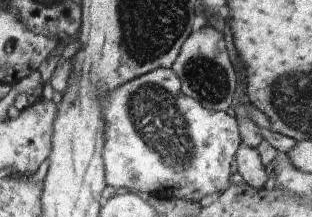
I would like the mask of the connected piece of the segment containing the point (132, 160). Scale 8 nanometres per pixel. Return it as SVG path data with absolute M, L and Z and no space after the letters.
M158 68L151 72L145 73L120 87L113 92L101 94L102 119L105 121L104 145L103 145L103 162L105 169L105 180L108 186L116 189L128 189L128 191L138 193L148 192L153 199L177 197L186 200L200 201L202 197L222 193L229 188L230 175L235 171L235 155L239 147L243 144L239 134L239 125L236 117L231 117L223 111L212 111L202 107L195 99L184 95L181 90L181 81L172 68Z

